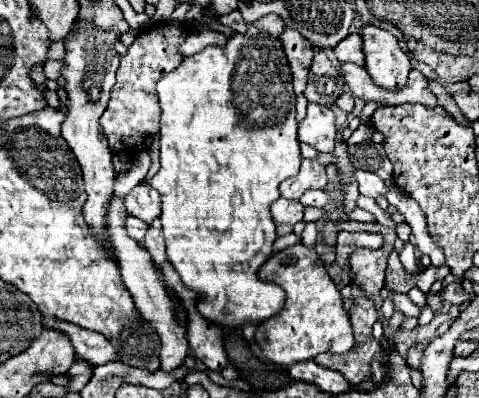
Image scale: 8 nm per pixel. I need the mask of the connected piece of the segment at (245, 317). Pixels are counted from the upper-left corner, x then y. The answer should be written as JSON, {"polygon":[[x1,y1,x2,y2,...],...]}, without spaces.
{"polygon":[[248,25,248,31,244,35,236,33,232,39,228,39,226,47,206,47,200,53,194,53,186,57,178,69,168,73,158,81,158,97,160,97,160,157,162,167,152,177,148,185,160,191,162,195,162,229,166,237,166,259,172,263,176,273,180,275,182,283,198,293,196,307,198,311,212,323,228,329,240,329,246,323,262,323,270,317,274,317,278,311,282,311,286,303,286,293,280,285,272,281,264,281,258,277,260,267,268,261,272,255,276,235,276,223,270,215,270,205,280,197,280,183,288,177,294,177,300,169,300,149,298,149,298,125,296,125,296,95,292,91,292,77,288,61,282,53,282,45,278,39,270,37,268,33,256,29,254,25]]}

